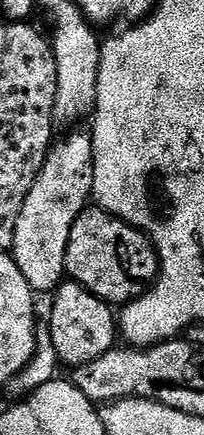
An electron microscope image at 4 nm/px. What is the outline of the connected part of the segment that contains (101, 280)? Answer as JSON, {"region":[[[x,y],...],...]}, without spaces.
{"region":[[[86,208],[71,228],[71,240],[67,240],[66,275],[83,288],[87,288],[95,296],[110,304],[126,304],[143,296],[146,290],[157,280],[161,272],[161,258],[153,247],[153,241],[141,230],[124,222],[113,214],[100,208]]]}

